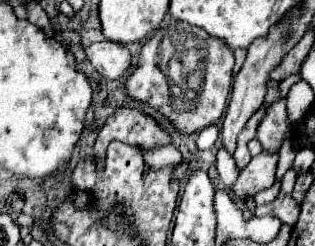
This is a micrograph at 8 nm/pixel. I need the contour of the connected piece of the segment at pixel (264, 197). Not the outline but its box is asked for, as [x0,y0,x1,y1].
[254,181,281,206]

